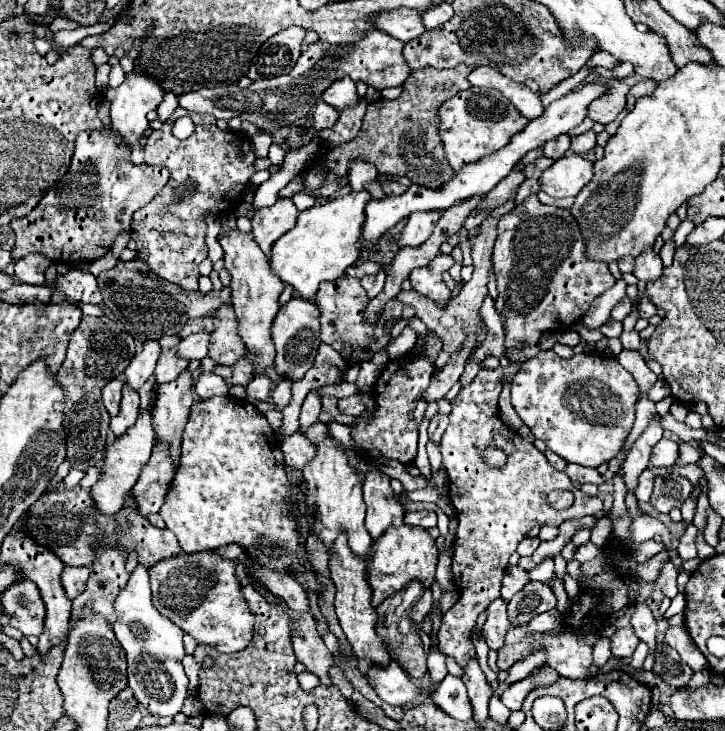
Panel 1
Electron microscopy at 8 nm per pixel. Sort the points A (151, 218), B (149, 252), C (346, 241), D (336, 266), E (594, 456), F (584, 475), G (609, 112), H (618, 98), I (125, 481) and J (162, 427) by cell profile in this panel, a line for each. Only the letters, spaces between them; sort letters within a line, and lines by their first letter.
A B
C D
E
F
G H
I
J

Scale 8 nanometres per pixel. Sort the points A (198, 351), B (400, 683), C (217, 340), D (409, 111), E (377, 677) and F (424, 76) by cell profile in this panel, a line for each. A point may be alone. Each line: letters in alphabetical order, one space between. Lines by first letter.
A
B E
C
D F

